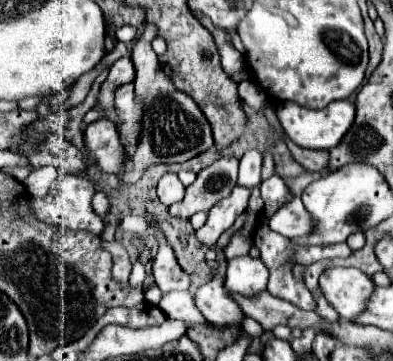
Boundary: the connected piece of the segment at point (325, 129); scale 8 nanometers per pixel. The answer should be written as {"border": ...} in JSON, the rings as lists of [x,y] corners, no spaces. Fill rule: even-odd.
{"border":[[[348,99],[332,101],[328,107],[320,111],[314,111],[314,109],[308,109],[308,107],[290,103],[290,101],[278,105],[278,119],[280,119],[280,125],[286,137],[290,137],[298,147],[306,147],[306,149],[332,149],[334,145],[342,141],[344,133],[354,123],[354,117],[356,117],[356,107]]]}

